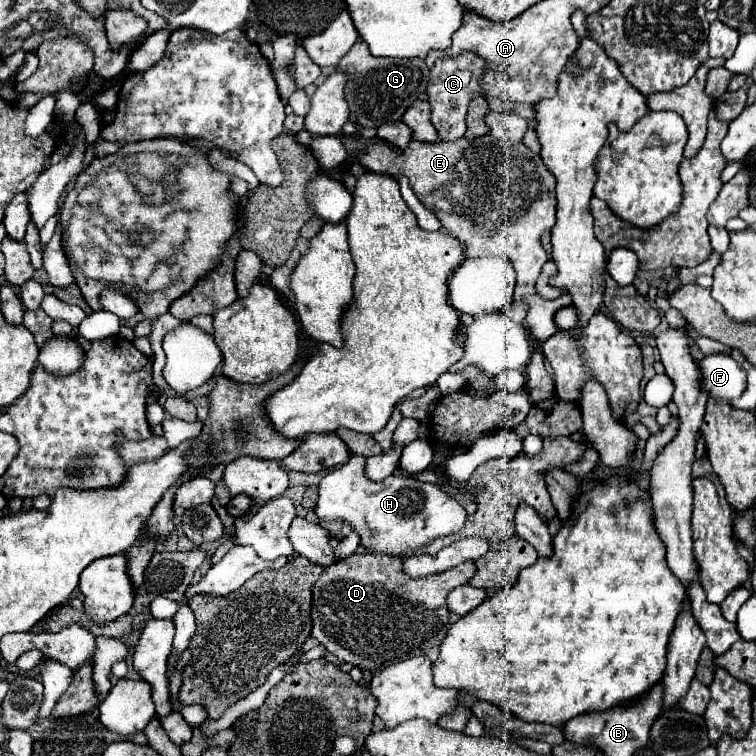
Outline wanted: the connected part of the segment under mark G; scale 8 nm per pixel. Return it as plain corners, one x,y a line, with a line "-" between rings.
357,41
351,51
341,57
337,69
347,75
345,99
349,103
351,119
361,127
373,129
387,121
399,121
405,109
425,91
429,81
429,69
423,59
373,57
365,41

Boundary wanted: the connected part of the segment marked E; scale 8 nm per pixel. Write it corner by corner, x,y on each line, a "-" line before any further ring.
487,133
475,139
457,139
457,141
437,141
437,143
423,143
423,141
411,141
407,149
395,149
387,143
373,143
367,153
359,159
359,163
373,173
383,175
405,175
411,183
411,189
415,191
417,199
441,221
443,229
449,231
463,247
465,247
465,259
477,259
477,257
505,257
515,267
517,285
515,285
515,301
521,301
527,305
527,317
525,327
529,333
545,343
561,329
555,323
557,311
563,307
573,305
569,295
561,295
559,299
545,299
535,291
535,281
541,275
541,267
549,261
549,255
541,243
541,237
545,231
551,231
555,225
555,177
543,163
539,153
533,153
525,143
509,145
501,141
499,137

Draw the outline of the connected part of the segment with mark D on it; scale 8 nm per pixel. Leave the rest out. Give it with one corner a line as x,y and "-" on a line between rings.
355,553
327,567
315,583
311,637
323,643
337,659
377,671
383,663
405,657
447,625
445,597
451,589
467,583
473,573
475,563
467,561
443,573
411,579
403,571
401,557

